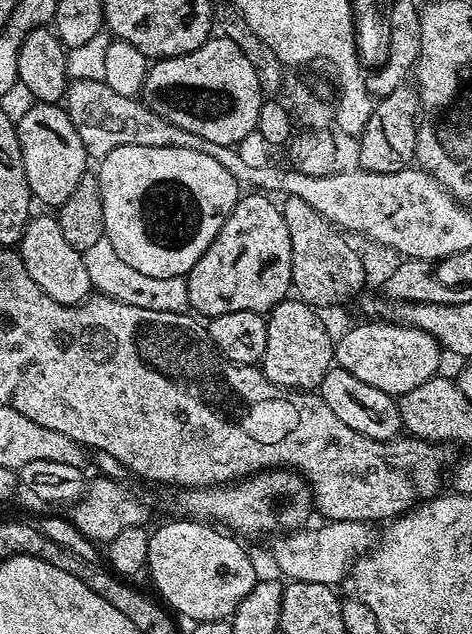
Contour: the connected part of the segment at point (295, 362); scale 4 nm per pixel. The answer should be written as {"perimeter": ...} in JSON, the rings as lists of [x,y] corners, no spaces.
{"perimeter":[[[297,298],[284,299],[270,309],[266,316],[268,346],[264,346],[260,367],[272,383],[287,390],[314,390],[321,385],[324,374],[334,364],[336,340],[318,316],[315,309]]]}

